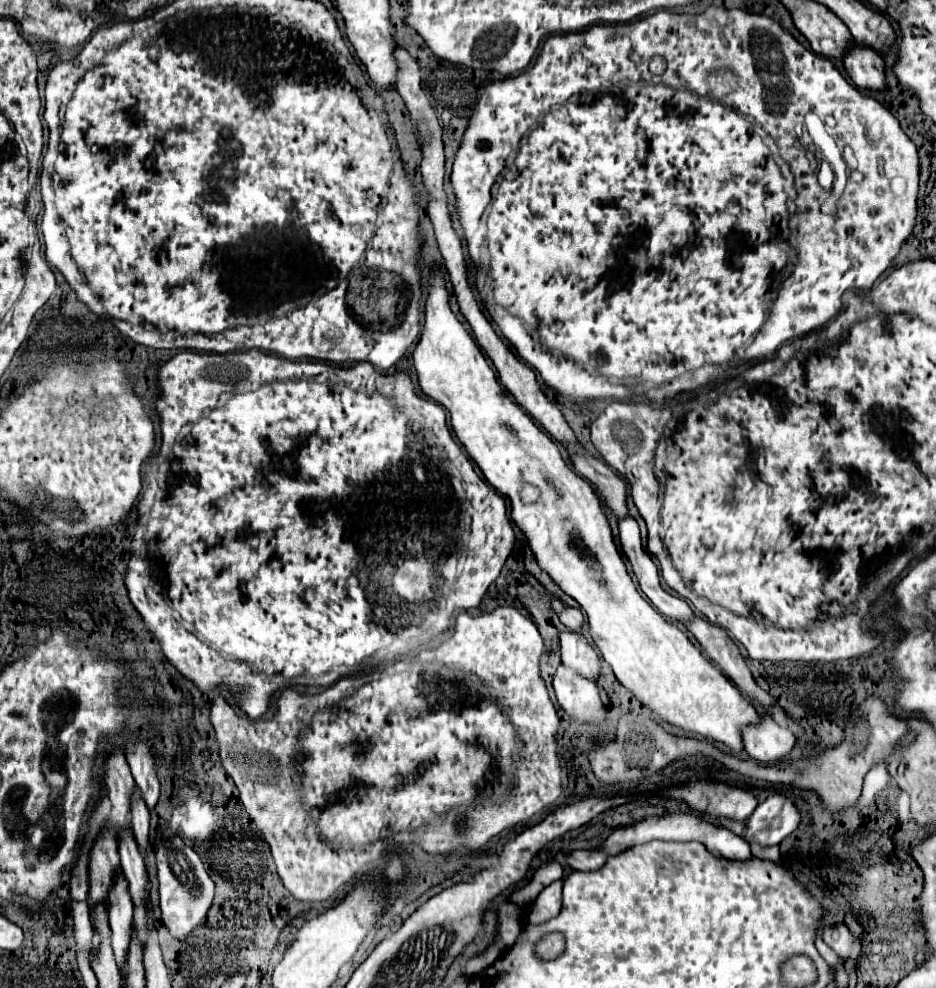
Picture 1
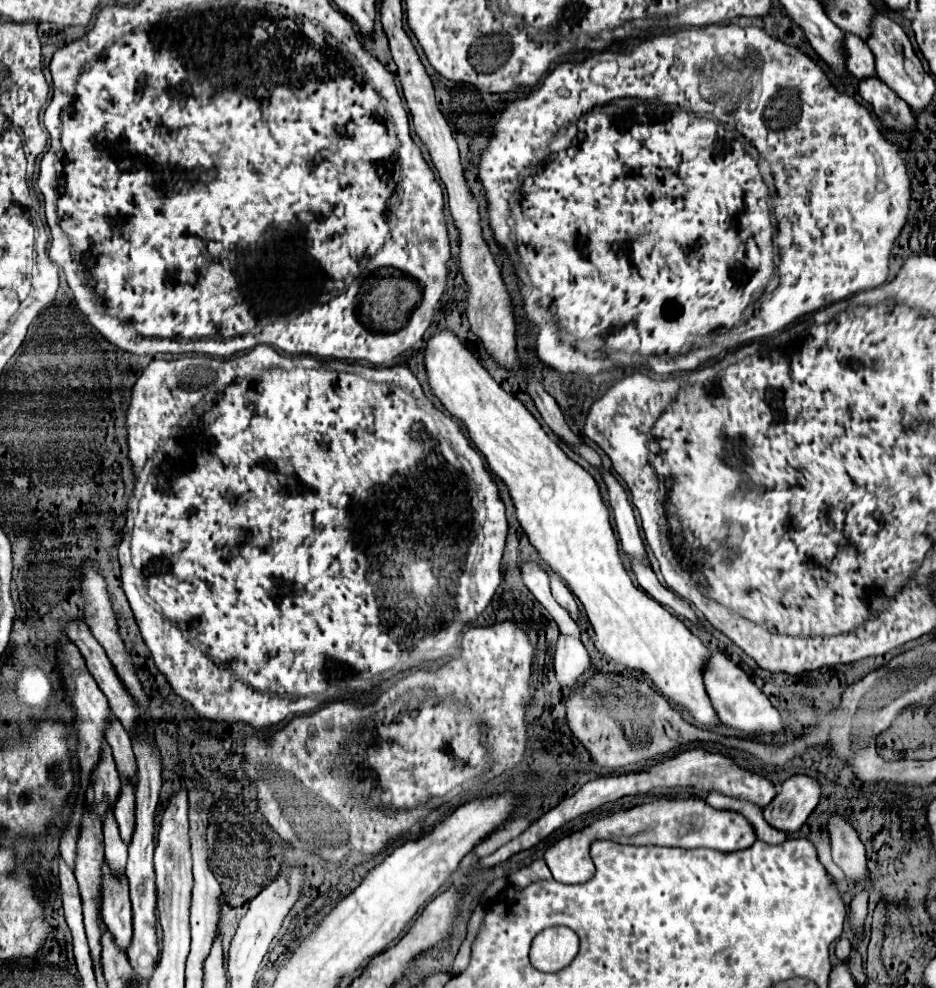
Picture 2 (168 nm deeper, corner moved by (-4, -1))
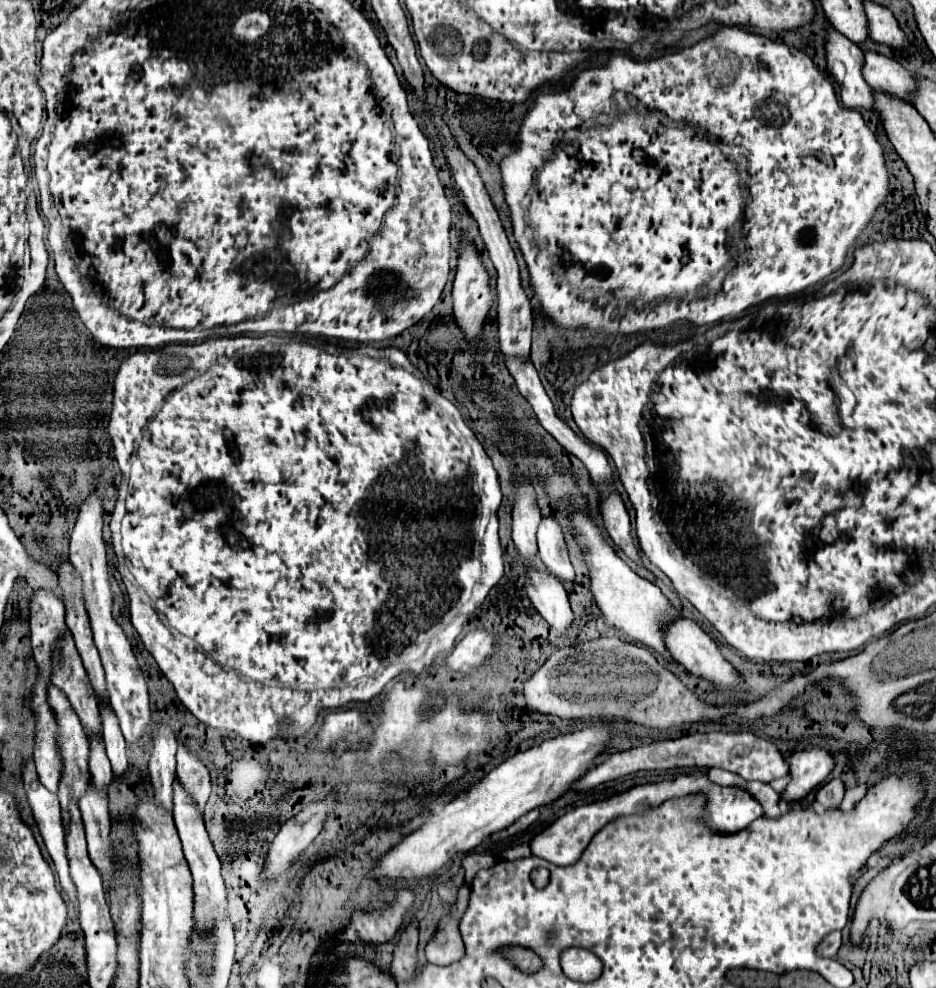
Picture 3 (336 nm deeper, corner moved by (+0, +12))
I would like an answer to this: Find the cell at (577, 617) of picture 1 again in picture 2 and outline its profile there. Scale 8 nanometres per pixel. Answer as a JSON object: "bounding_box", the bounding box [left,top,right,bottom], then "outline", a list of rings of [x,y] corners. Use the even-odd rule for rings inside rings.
{"bounding_box":[550,575,578,615],"outline":[[[556,575],[550,577],[550,585],[552,585],[552,595],[558,601],[558,605],[564,607],[570,615],[576,615],[578,613],[576,597],[572,595],[572,591],[568,591],[568,585],[560,577],[556,577]]]}

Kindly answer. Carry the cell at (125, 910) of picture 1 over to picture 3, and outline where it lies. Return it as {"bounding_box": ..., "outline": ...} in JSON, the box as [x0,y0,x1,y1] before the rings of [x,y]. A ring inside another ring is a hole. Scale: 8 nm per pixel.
{"bounding_box":[88,736,112,788],"outline":[[[90,736],[90,758],[88,758],[88,768],[92,774],[92,780],[98,788],[106,788],[112,782],[112,768],[110,768],[110,760],[106,756],[104,744],[100,742],[100,738]]]}

